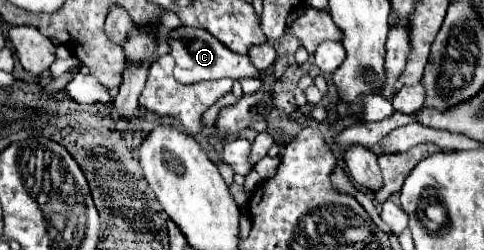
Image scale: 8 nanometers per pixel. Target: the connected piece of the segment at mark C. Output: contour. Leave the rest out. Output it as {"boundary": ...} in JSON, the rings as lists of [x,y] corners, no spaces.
{"boundary":[[[180,27],[174,29],[168,45],[172,49],[172,57],[176,59],[176,67],[174,67],[174,77],[178,83],[182,85],[194,85],[200,81],[214,81],[214,79],[244,79],[244,77],[252,77],[252,79],[260,79],[260,71],[252,65],[248,55],[238,55],[238,53],[230,53],[230,49],[226,49],[216,37],[212,37],[206,29],[194,29],[194,27]]]}

